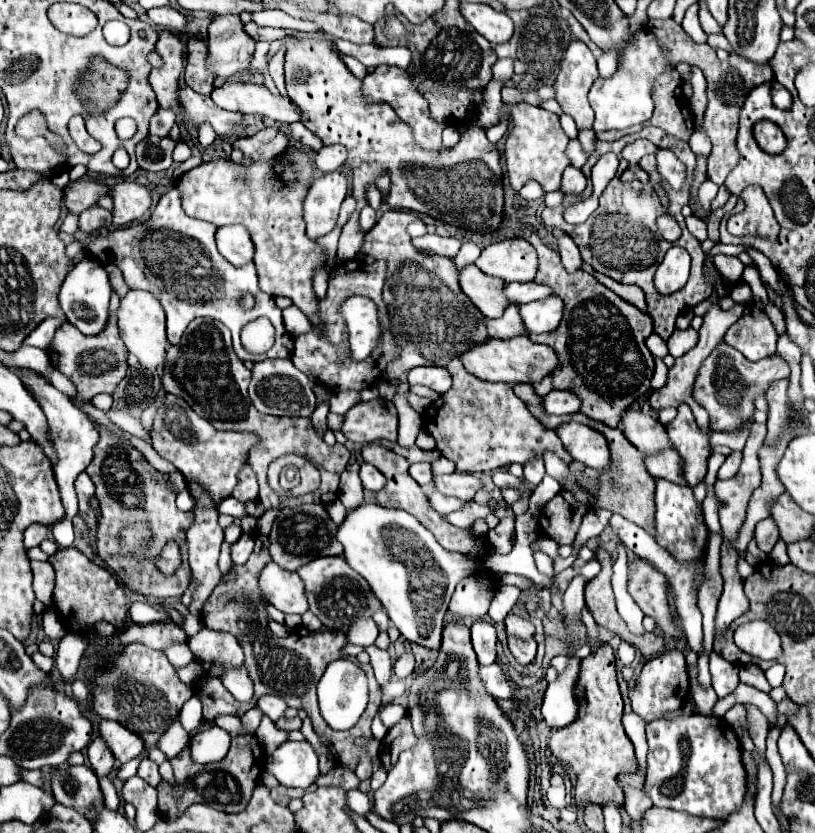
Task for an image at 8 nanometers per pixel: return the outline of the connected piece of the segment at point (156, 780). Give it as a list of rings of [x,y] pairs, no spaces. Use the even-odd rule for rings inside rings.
[[[142,760],[142,764],[140,764],[140,768],[138,768],[138,776],[140,778],[146,778],[148,780],[148,784],[152,784],[152,786],[158,786],[160,784],[160,772],[158,772],[158,764],[156,762],[152,762],[152,760]]]

